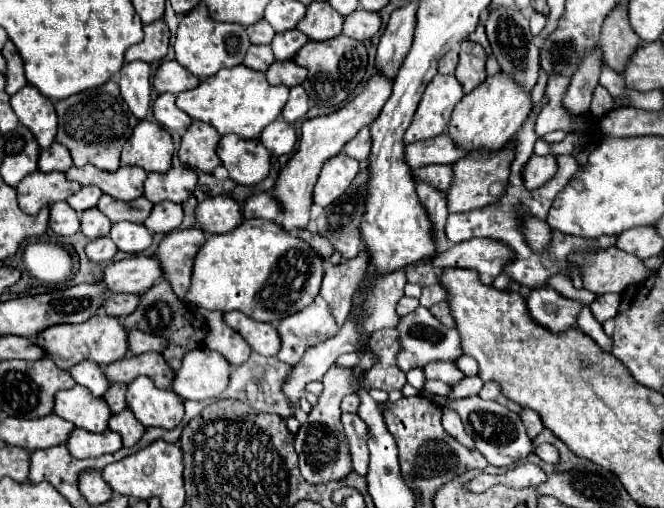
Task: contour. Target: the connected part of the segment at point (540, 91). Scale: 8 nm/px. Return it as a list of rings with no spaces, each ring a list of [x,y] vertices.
[[[540,71],[540,77],[538,77],[538,85],[532,89],[532,109],[542,101],[544,93],[546,93],[546,81],[548,81],[548,75],[544,75],[544,71]]]

